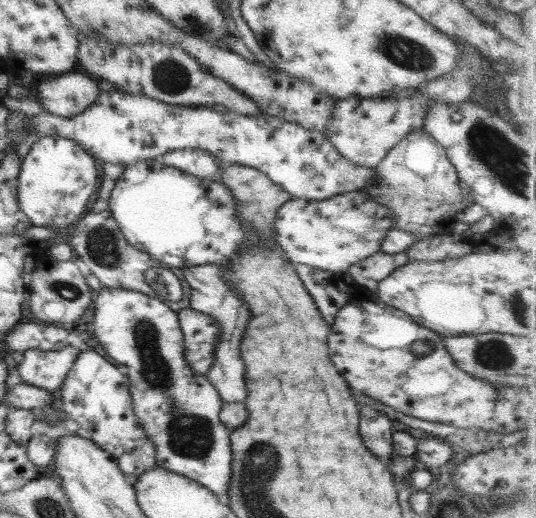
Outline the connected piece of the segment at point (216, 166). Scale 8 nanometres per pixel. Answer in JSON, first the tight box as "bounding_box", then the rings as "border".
{"bounding_box":[158,149,222,179],"border":[[[176,149],[161,155],[158,160],[201,179],[217,179],[222,166],[218,157],[202,149]]]}

